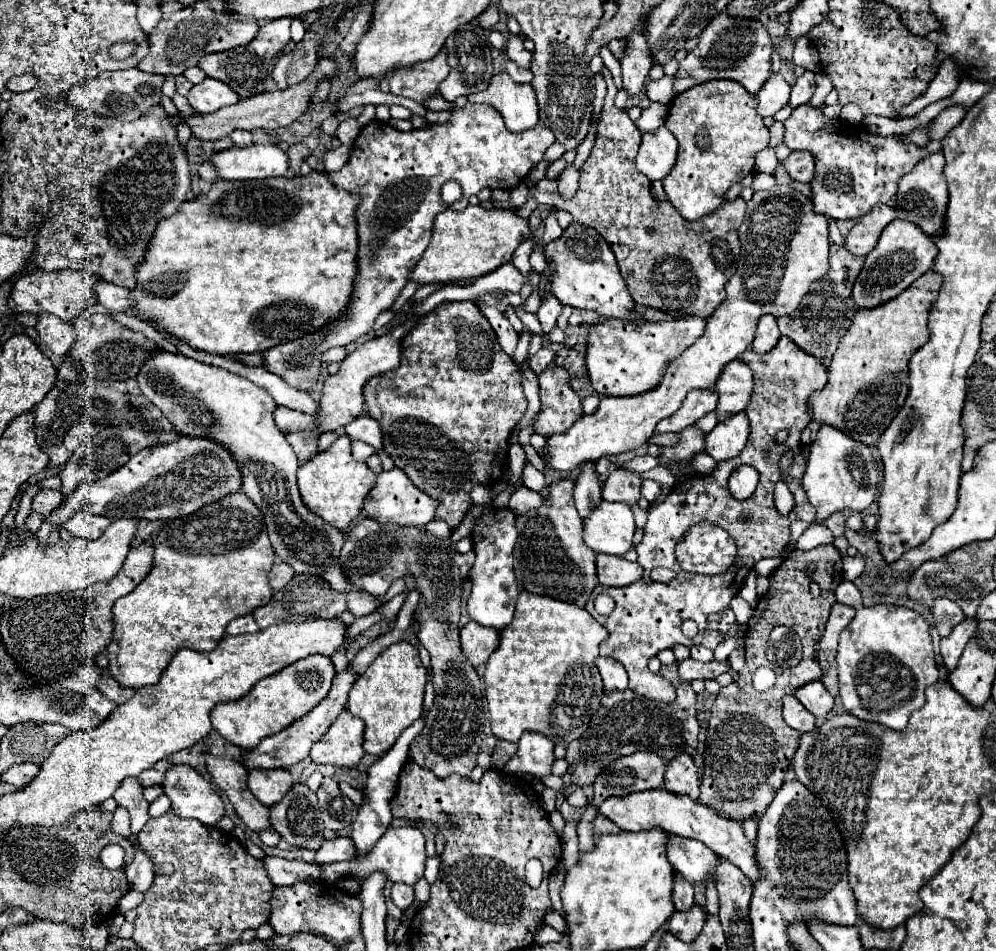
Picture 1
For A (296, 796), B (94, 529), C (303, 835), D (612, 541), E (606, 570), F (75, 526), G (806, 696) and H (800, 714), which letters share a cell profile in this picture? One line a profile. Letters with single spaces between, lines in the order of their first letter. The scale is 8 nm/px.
A C
B F
D
E
G
H

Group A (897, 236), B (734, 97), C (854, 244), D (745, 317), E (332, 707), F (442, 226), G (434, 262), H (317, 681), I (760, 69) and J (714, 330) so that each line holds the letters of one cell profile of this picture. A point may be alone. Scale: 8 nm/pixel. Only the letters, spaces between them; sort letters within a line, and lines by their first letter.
A
B
C
D J
E
F G
H
I

